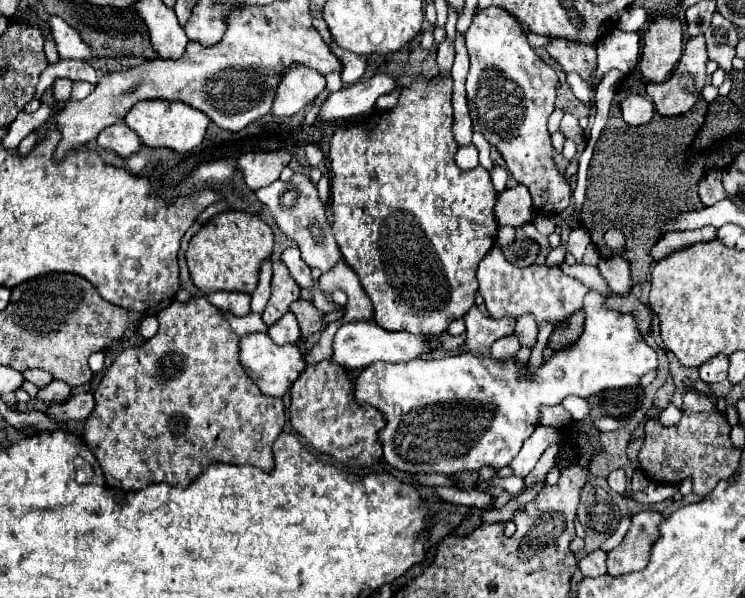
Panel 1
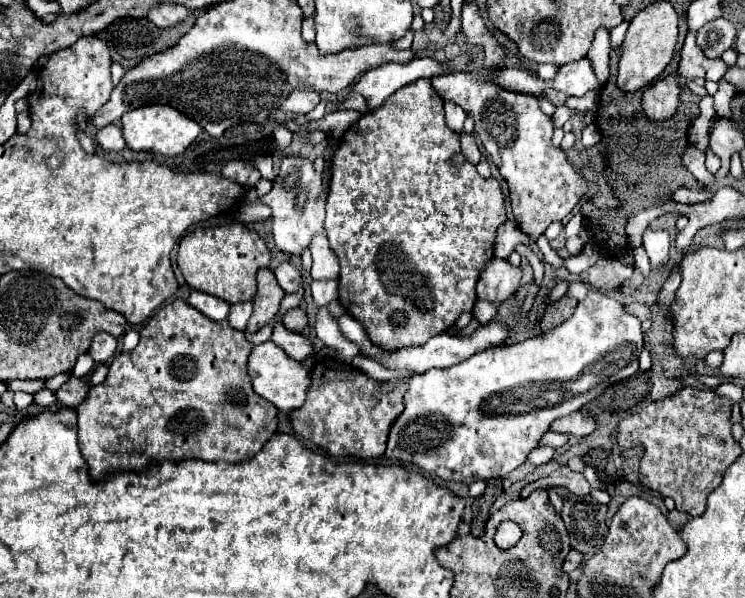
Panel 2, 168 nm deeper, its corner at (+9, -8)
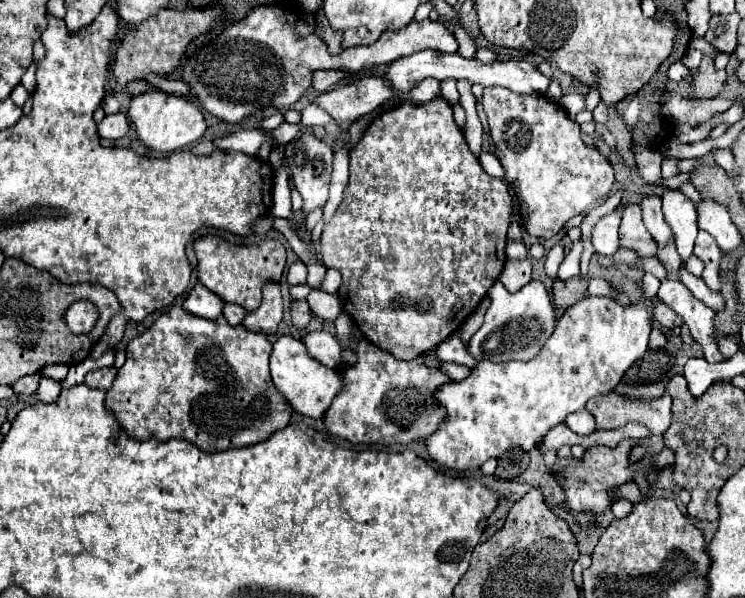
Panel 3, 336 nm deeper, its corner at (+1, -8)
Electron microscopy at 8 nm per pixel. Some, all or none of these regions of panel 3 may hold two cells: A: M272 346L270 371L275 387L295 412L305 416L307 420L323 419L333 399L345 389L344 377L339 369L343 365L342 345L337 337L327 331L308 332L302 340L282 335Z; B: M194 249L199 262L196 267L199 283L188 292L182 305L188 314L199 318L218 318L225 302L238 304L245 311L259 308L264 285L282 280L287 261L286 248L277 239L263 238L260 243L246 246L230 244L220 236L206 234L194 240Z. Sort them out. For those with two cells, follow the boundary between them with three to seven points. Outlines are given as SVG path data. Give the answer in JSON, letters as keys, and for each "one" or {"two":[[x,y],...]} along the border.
{"A":{"two":[[302,340],[307,351],[312,356],[321,363],[338,369]]},"B":{"two":[[199,283],[201,282],[205,285],[223,302]]}}

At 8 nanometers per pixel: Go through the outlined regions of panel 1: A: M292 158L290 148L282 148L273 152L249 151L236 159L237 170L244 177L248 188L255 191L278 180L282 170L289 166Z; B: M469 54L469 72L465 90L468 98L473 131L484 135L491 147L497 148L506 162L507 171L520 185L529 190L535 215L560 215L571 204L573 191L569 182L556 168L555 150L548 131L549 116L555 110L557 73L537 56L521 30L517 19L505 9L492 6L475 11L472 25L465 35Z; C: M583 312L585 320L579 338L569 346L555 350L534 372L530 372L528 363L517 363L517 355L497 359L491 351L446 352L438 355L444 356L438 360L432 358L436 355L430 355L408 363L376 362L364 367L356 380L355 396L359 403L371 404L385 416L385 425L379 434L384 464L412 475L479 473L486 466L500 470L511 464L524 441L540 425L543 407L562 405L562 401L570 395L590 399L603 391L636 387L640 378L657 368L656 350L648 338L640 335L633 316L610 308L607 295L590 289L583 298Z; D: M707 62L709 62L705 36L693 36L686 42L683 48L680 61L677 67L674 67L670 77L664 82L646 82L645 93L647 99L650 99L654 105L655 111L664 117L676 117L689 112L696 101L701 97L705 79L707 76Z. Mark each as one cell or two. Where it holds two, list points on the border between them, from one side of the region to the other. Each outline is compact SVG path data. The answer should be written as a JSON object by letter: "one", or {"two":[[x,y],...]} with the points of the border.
{"A":"one","B":"one","C":"one","D":"one"}

